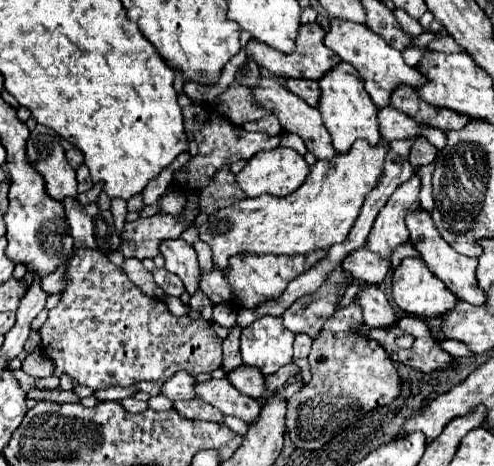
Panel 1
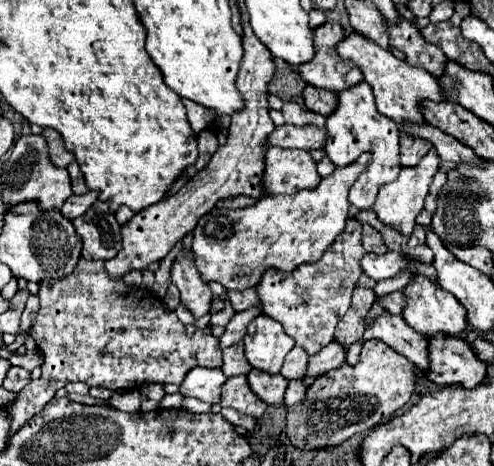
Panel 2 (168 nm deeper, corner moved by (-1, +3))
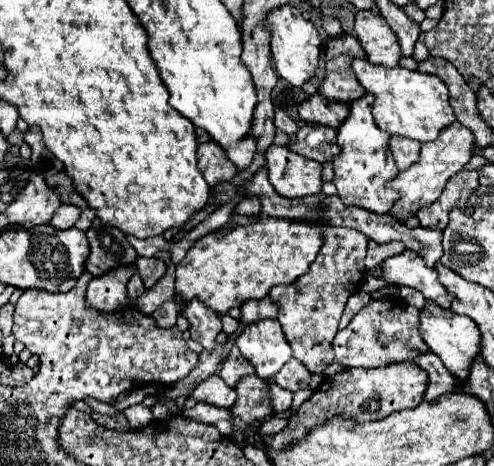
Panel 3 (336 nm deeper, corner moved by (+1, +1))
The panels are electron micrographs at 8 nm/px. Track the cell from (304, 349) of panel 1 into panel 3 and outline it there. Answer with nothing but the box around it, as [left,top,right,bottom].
[274,358,310,392]

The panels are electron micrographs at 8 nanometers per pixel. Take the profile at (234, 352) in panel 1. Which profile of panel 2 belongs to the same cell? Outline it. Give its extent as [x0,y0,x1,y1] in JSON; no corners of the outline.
[222,342,250,378]

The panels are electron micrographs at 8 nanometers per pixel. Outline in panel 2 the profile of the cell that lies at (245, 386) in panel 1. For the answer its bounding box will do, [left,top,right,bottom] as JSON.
[248,368,288,404]

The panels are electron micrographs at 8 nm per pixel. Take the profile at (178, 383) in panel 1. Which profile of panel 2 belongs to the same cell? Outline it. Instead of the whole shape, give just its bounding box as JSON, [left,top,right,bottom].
[180,368,226,404]

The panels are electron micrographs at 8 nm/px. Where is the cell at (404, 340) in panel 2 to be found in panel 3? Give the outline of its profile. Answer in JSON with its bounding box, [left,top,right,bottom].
[416,354,456,402]

